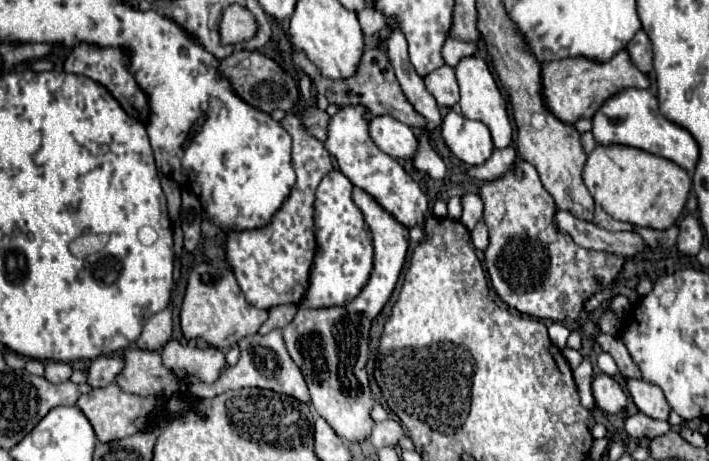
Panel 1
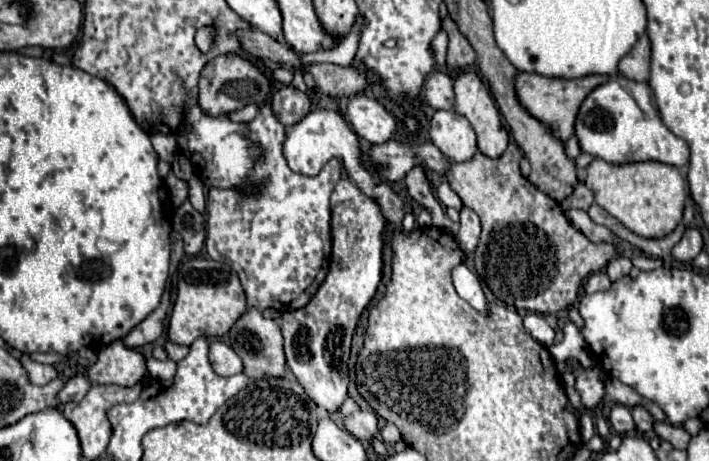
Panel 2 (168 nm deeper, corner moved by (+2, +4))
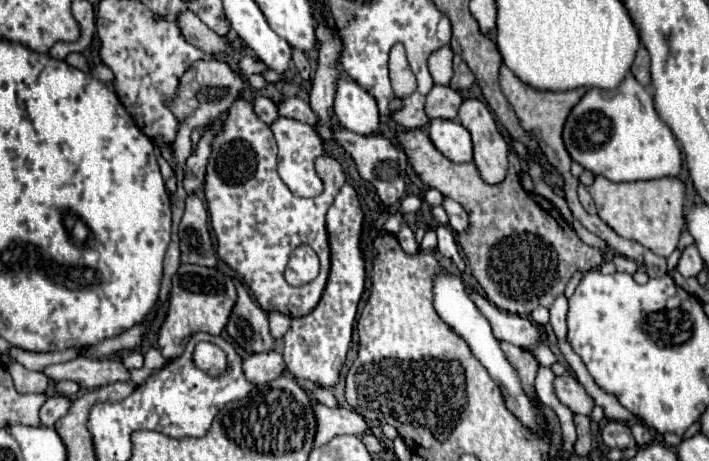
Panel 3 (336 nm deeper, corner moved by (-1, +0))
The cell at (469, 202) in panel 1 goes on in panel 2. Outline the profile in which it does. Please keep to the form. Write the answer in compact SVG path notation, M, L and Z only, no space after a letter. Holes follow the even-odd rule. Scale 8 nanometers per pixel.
M445 182L437 188L437 196L439 196L439 200L441 200L445 206L453 206L455 210L461 210L461 208L463 208L461 198L457 196L457 192L453 192L453 190L449 188L449 184L445 184Z

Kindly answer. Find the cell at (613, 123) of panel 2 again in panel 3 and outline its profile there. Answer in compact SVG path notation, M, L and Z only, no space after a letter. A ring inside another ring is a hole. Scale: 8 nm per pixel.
M628 74L614 92L598 88L586 90L568 114L562 140L574 162L610 182L678 176L682 168L682 154L672 130L654 110L652 94L638 84L632 74Z

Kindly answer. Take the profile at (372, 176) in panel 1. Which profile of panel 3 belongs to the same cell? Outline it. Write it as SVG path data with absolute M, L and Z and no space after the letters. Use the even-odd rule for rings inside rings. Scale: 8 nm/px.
M282 116L276 118L270 124L270 128L272 128L274 140L278 144L278 174L280 174L282 182L288 186L288 190L294 196L318 196L324 186L322 186L320 178L316 176L314 160L318 156L326 154L324 142L318 136L318 132L310 124L304 124L304 122L292 120L292 118L282 118Z

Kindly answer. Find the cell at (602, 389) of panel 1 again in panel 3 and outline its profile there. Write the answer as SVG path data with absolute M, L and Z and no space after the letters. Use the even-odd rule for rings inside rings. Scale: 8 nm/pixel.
M556 376L554 378L554 392L558 400L568 406L574 414L584 414L590 416L594 402L586 394L584 386L574 378L574 376Z

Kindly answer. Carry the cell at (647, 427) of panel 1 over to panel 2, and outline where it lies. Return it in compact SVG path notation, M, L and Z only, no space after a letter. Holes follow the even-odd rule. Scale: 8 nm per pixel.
M615 404L613 410L611 410L611 416L609 416L613 428L619 432L619 434L633 434L635 430L635 422L633 422L633 416L631 416L631 410L623 404Z

